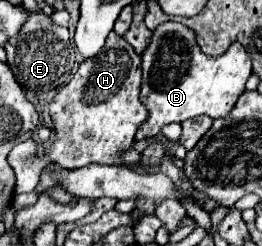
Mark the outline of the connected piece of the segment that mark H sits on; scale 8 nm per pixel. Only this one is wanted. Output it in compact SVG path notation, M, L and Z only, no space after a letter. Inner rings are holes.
M116 32L108 34L100 56L82 60L72 80L50 102L50 116L56 140L66 140L90 156L90 162L122 164L120 154L126 152L136 128L146 120L148 112L140 104L142 60L134 48Z

